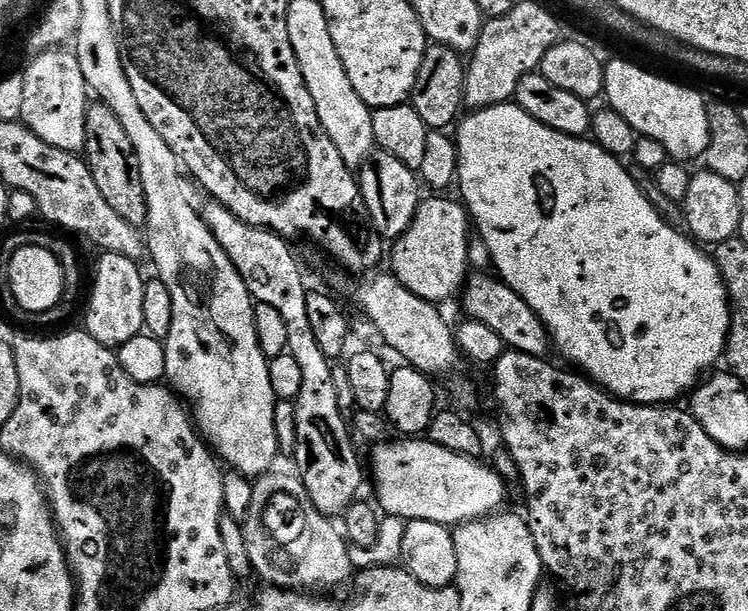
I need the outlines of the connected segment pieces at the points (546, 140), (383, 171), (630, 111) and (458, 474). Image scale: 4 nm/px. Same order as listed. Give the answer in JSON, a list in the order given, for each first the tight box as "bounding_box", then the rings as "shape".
[{"bounding_box":[454,102,732,406],"shape":[[[515,102],[495,104],[489,108],[469,111],[467,114],[469,116],[466,117],[467,115],[465,115],[463,119],[459,121],[458,127],[454,132],[456,149],[458,150],[458,170],[456,174],[458,177],[458,189],[460,188],[460,193],[458,193],[459,199],[462,201],[464,207],[468,209],[468,215],[471,223],[474,225],[475,231],[486,242],[491,267],[493,269],[496,267],[497,272],[495,273],[499,276],[499,279],[503,280],[505,284],[508,284],[510,290],[514,290],[514,294],[518,294],[518,298],[522,298],[522,302],[526,302],[526,306],[530,306],[530,310],[534,310],[534,314],[538,314],[538,318],[543,322],[548,331],[548,339],[551,347],[555,349],[555,351],[557,348],[557,350],[569,360],[569,362],[567,361],[569,365],[577,364],[577,366],[572,366],[579,369],[579,371],[583,373],[587,379],[591,380],[597,388],[603,388],[605,392],[610,393],[618,400],[628,400],[631,404],[662,404],[668,406],[673,402],[679,401],[676,400],[679,396],[685,395],[684,397],[687,397],[689,393],[705,379],[706,374],[711,373],[713,369],[717,367],[715,364],[718,363],[719,360],[721,363],[722,357],[725,355],[728,347],[728,331],[732,325],[732,306],[728,303],[728,291],[726,290],[724,279],[718,270],[715,259],[713,259],[709,253],[707,256],[707,254],[704,253],[707,251],[705,251],[699,243],[689,239],[681,229],[671,228],[671,226],[660,217],[658,210],[654,210],[654,206],[650,206],[646,194],[642,194],[642,190],[634,182],[631,171],[629,171],[627,167],[624,169],[623,166],[620,165],[623,164],[621,157],[612,156],[606,150],[602,150],[602,146],[598,146],[595,140],[582,136],[567,136],[566,134],[562,134],[558,130],[554,130],[550,126],[538,122],[530,114],[526,114],[526,110],[522,110],[520,105]]]},{"bounding_box":[358,150,422,242],"shape":[[[376,150],[358,170],[358,183],[368,211],[368,219],[372,221],[376,235],[388,242],[399,240],[401,234],[412,224],[422,199],[422,184],[417,173],[398,162],[398,158]]]},{"bounding_box":[604,60,710,162],"shape":[[[608,60],[604,66],[604,91],[607,103],[640,136],[654,138],[666,146],[669,157],[676,162],[699,161],[710,146],[708,104],[700,92],[675,84],[664,76],[655,76],[628,60]]]},{"bounding_box":[370,438,505,526],"shape":[[[396,438],[393,444],[388,443],[380,442],[373,447],[376,449],[372,452],[370,480],[376,483],[375,503],[381,509],[384,507],[390,515],[397,516],[400,522],[425,520],[455,526],[470,520],[481,520],[505,507],[504,480],[494,469],[487,468],[483,459],[454,454],[454,450],[446,450],[446,446],[438,446],[427,438]]]}]

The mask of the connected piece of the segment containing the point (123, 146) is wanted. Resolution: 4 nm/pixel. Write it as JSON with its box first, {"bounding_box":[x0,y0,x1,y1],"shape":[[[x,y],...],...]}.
{"bounding_box":[84,102,148,229],"shape":[[[99,102],[91,103],[86,118],[87,142],[84,158],[93,170],[98,190],[118,216],[137,229],[143,229],[148,223],[146,210],[146,190],[142,190],[142,174],[138,174],[138,158],[134,146],[130,143],[121,122],[109,107]]]}

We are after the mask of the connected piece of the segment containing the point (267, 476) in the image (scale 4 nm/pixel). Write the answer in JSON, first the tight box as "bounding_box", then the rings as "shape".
{"bounding_box":[242,471,354,590],"shape":[[[276,471],[265,473],[253,483],[250,510],[247,519],[242,522],[253,573],[271,587],[293,590],[332,590],[328,588],[334,588],[347,579],[349,581],[353,577],[354,567],[347,539],[329,517],[317,510],[297,475]]]}

